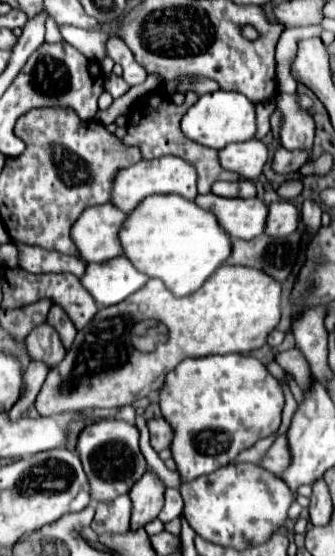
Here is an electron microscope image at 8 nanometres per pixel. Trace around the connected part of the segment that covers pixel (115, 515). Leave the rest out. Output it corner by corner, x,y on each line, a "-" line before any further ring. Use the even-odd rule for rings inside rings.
120,495
110,503
100,503
96,507
94,521
90,525
94,533
126,533
130,529
130,497

